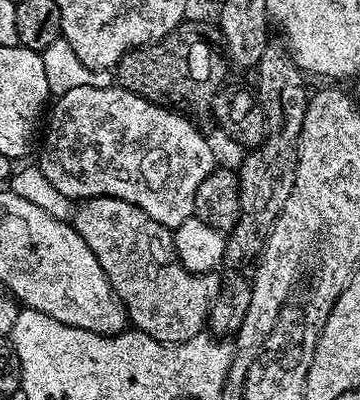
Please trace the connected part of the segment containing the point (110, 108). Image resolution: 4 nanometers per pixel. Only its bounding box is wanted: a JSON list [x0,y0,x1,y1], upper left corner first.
[39,83,219,230]

